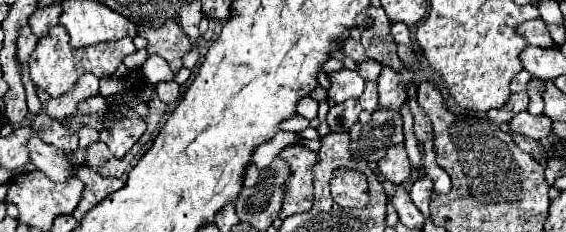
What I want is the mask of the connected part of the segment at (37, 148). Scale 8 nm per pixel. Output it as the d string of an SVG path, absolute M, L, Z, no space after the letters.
M37 136L29 138L27 148L29 148L31 164L35 164L41 172L45 172L51 180L57 180L57 182L71 178L73 176L71 168L83 164L83 158L85 158L85 150L75 150L73 154L65 154L63 150L45 144Z

